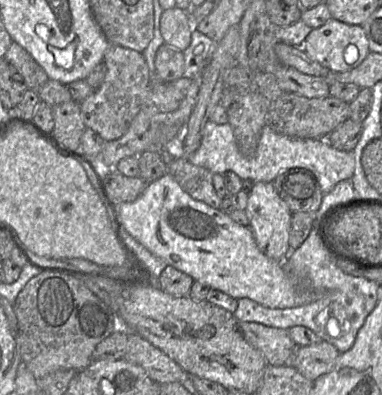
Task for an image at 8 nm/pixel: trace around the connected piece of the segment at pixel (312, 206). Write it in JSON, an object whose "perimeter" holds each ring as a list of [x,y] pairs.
{"perimeter":[[[305,168],[288,169],[272,184],[292,213],[317,212],[324,196],[315,174]]]}

